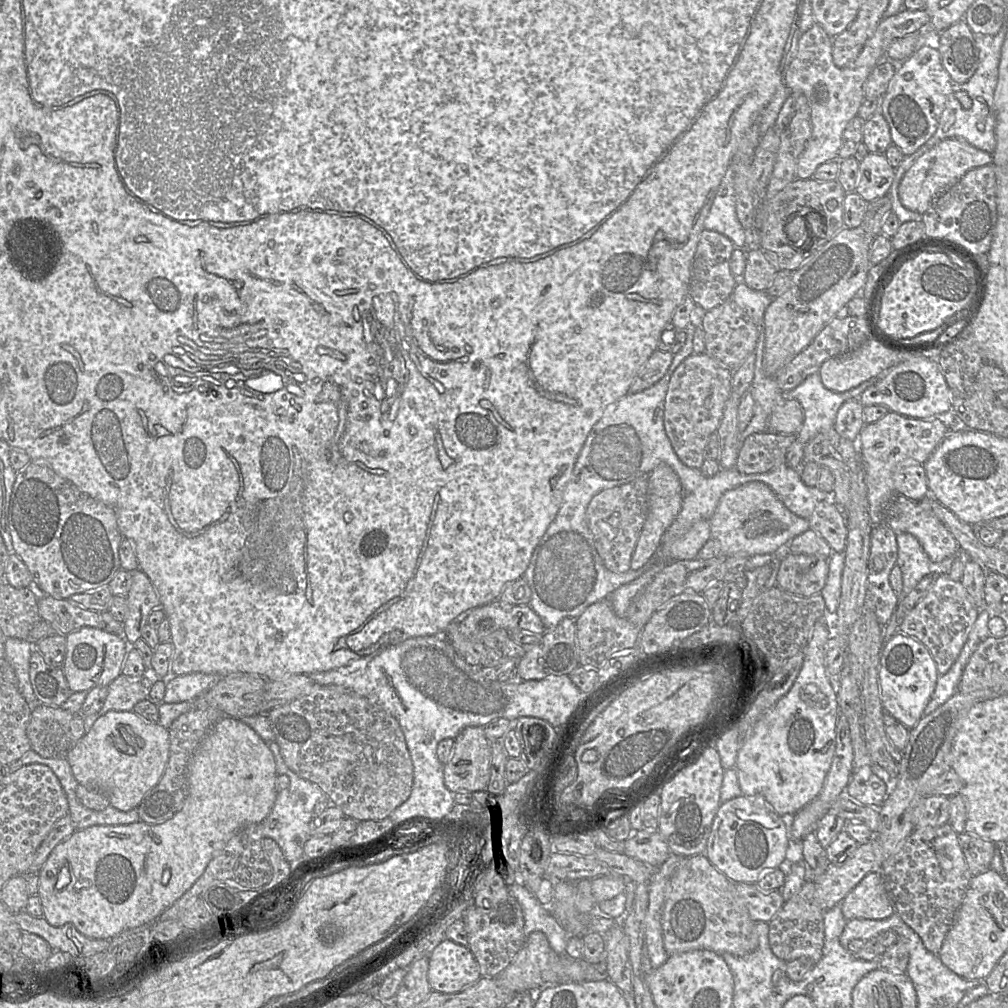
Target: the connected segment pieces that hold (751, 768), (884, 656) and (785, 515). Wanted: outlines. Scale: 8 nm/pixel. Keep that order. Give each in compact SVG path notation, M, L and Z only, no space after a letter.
M820 617L812 629L803 665L791 689L756 723L749 738L738 750L734 769L742 794L763 798L779 816L794 816L819 795L835 753L839 706L825 669L825 646L829 638L828 626Z
M902 632L894 633L880 652L879 693L884 711L907 729L912 729L924 715L935 689L939 673L929 650L917 639Z
M750 482L727 491L710 519L711 538L718 541L725 556L774 554L809 529L808 520L792 513L763 482Z

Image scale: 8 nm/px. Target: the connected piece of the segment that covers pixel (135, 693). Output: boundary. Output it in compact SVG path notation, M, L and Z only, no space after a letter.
M120 674L108 686L108 695L101 710L93 715L82 716L85 732L108 711L134 711L135 704L148 699L149 689L142 685L142 677Z

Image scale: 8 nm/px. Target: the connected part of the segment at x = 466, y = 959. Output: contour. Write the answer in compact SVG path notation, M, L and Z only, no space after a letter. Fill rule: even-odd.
M444 939L430 953L428 982L432 991L457 993L480 977L479 965L467 946Z

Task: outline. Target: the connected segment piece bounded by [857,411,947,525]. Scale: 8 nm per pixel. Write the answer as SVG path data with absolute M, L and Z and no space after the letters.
M888 411L880 420L864 425L857 440L873 525L884 523L884 507L892 497L900 494L895 488L897 472L912 464L923 464L946 435L946 426L937 418L921 420L905 417L892 411Z

